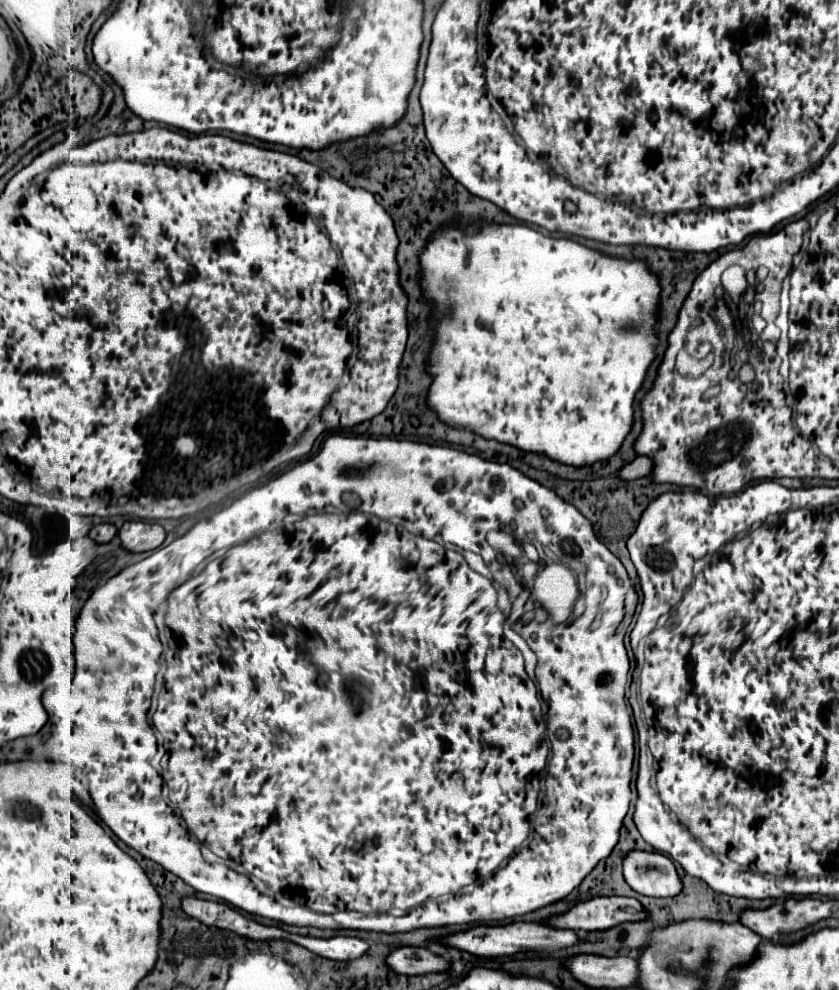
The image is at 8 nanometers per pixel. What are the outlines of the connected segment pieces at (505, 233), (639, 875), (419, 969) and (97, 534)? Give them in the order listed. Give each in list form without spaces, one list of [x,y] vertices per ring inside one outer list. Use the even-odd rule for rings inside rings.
[[[502,224],[502,226],[480,226],[480,228],[444,228],[434,234],[426,250],[420,258],[422,264],[422,290],[428,300],[436,302],[434,322],[438,330],[436,344],[430,354],[430,374],[434,374],[434,382],[428,392],[428,406],[438,412],[438,418],[446,424],[458,428],[470,428],[472,432],[494,438],[504,444],[512,444],[526,452],[540,452],[550,456],[552,460],[570,464],[570,466],[586,466],[596,460],[606,460],[618,452],[626,434],[632,426],[632,402],[636,390],[644,382],[646,368],[656,356],[658,342],[650,334],[650,326],[654,324],[658,310],[658,278],[646,268],[644,262],[612,258],[580,246],[570,238],[548,238],[540,232],[524,226],[524,224]],[[446,310],[452,310],[448,316]]]
[[[634,850],[626,856],[622,866],[628,886],[644,896],[676,896],[682,890],[680,878],[672,860],[660,852]]]
[[[396,948],[386,956],[386,966],[396,974],[426,974],[426,972],[442,972],[446,968],[446,960],[436,956],[424,948]]]
[[[104,522],[104,524],[94,526],[88,536],[90,536],[94,542],[98,542],[98,544],[106,544],[106,542],[110,542],[110,540],[116,536],[116,532],[118,532],[118,530],[116,530],[114,524]]]

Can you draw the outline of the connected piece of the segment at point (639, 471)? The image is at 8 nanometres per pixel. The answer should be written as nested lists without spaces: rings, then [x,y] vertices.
[[[636,456],[630,464],[626,464],[626,466],[618,472],[618,476],[620,476],[622,480],[636,480],[636,478],[648,476],[650,470],[652,470],[652,460],[646,458],[646,456]]]

